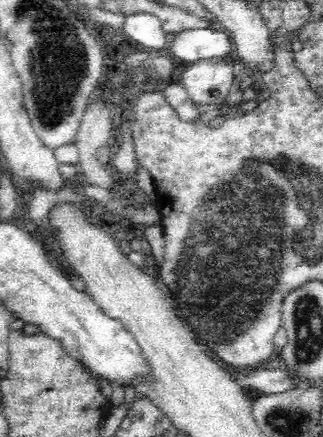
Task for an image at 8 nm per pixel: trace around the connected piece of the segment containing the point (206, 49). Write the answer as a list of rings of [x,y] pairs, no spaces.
[[[217,25],[181,31],[176,34],[170,47],[181,65],[194,64],[201,60],[223,59],[232,49],[229,34]]]

